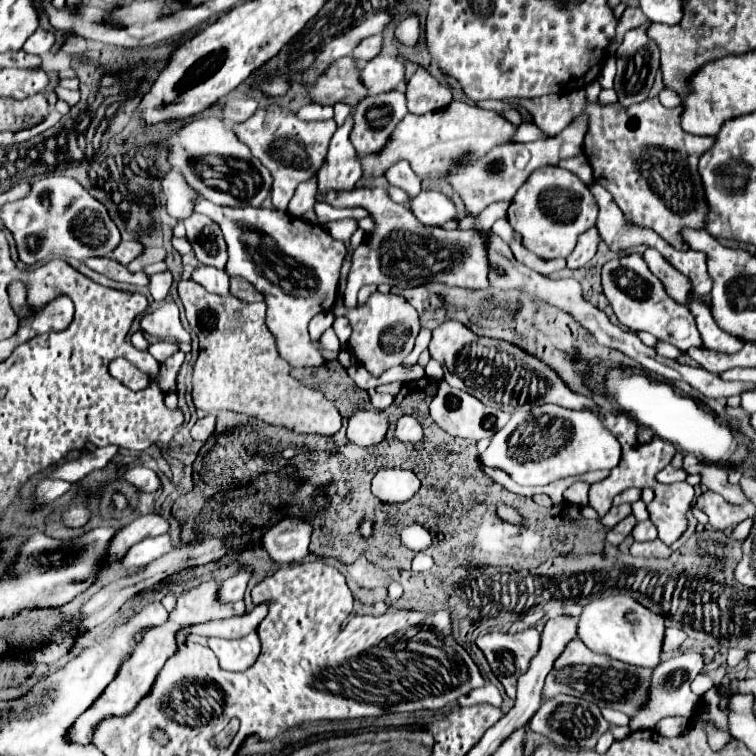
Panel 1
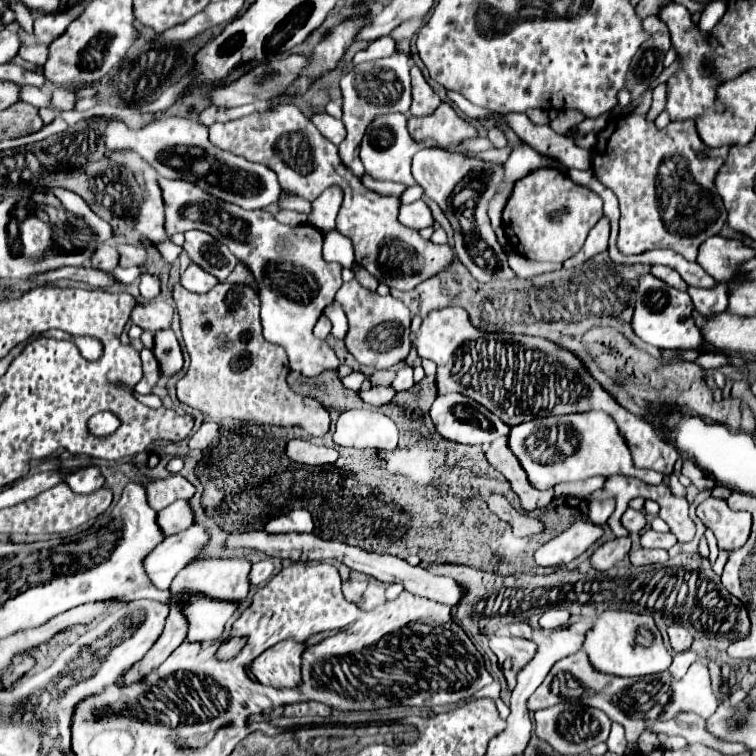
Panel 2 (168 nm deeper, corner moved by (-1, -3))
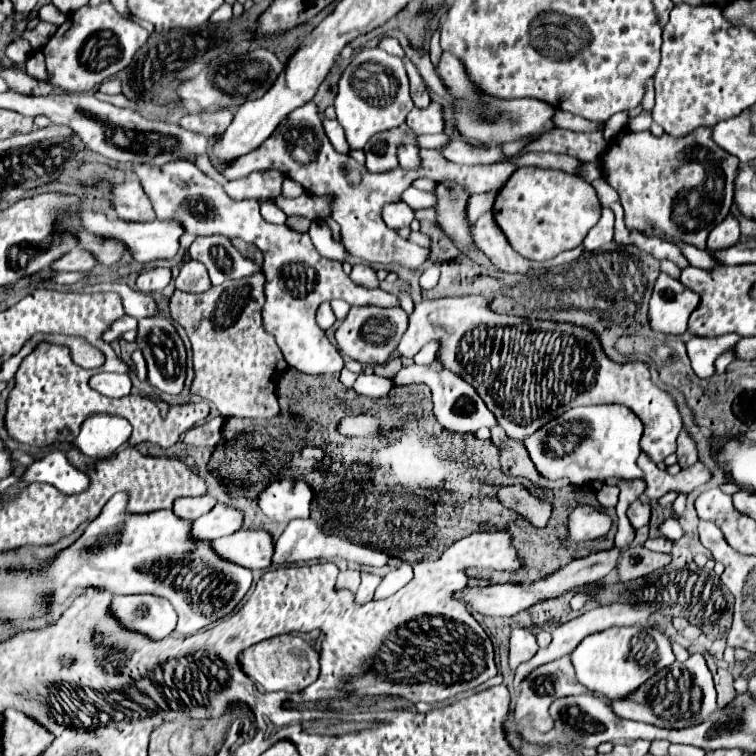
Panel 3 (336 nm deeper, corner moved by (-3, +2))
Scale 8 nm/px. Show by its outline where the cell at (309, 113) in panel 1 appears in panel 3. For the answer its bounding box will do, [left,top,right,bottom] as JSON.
[324,119,348,153]

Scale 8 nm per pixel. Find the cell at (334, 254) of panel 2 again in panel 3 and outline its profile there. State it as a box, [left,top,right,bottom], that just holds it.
[308,221,350,263]

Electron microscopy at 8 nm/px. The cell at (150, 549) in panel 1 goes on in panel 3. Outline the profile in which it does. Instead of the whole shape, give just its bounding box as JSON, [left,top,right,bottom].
[190,503,242,541]

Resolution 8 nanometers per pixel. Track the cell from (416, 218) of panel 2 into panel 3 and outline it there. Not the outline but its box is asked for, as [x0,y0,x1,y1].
[382,201,416,229]

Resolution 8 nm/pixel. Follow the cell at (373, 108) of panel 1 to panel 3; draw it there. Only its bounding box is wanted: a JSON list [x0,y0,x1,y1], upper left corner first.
[364,123,418,173]

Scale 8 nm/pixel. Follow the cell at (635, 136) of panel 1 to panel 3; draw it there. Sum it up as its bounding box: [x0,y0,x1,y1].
[600,127,738,249]

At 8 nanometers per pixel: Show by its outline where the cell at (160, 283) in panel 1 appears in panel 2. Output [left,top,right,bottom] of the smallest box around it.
[138,274,160,300]

